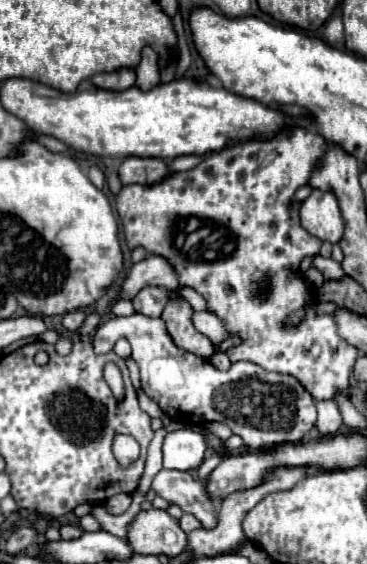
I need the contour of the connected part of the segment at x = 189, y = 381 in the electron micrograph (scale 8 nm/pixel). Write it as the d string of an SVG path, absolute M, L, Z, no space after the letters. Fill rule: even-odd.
M140 313L108 319L94 335L96 353L108 349L108 337L124 337L130 341L132 359L140 367L144 393L174 421L184 425L206 421L226 423L252 451L274 449L282 443L298 443L316 425L316 403L298 379L270 373L248 361L234 363L228 371L220 371L208 359L178 349L162 319L152 319ZM172 359L176 365L172 365Z

